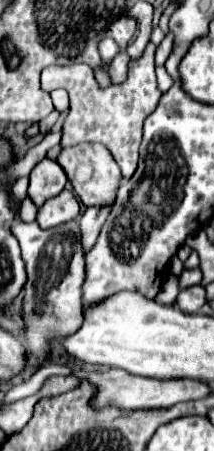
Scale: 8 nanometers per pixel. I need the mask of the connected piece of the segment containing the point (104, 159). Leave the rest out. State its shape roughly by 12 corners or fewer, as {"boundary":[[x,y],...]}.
{"boundary":[[101,143],[65,147],[63,167],[85,207],[113,207],[121,171]]}

